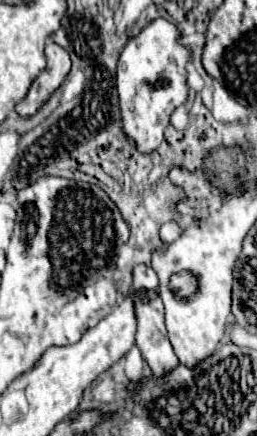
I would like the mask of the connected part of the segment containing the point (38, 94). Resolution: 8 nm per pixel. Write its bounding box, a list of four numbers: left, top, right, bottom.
[16,39,70,117]

